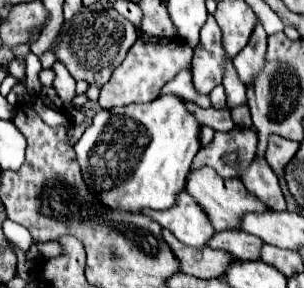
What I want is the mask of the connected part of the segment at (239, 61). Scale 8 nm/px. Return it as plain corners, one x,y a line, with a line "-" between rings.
257,21
247,47
233,57
233,65
245,85
249,85
249,81
253,81
257,71
261,71
265,47
267,47
267,33
265,33
261,21

